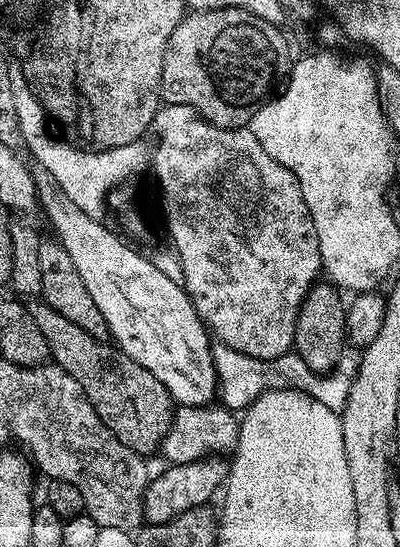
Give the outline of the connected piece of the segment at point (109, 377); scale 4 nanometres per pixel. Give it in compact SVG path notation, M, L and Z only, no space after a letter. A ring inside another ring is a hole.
M36 300L30 306L30 311L33 323L37 323L41 335L45 335L50 360L77 379L92 403L93 410L97 411L97 415L101 417L101 422L105 423L106 427L113 431L113 435L133 451L142 455L149 455L154 449L156 452L163 444L177 408L164 383L125 355L116 344L93 339L93 335L81 331L77 323L69 323L65 315L57 315L57 311L53 311L53 307L49 307L46 301Z

